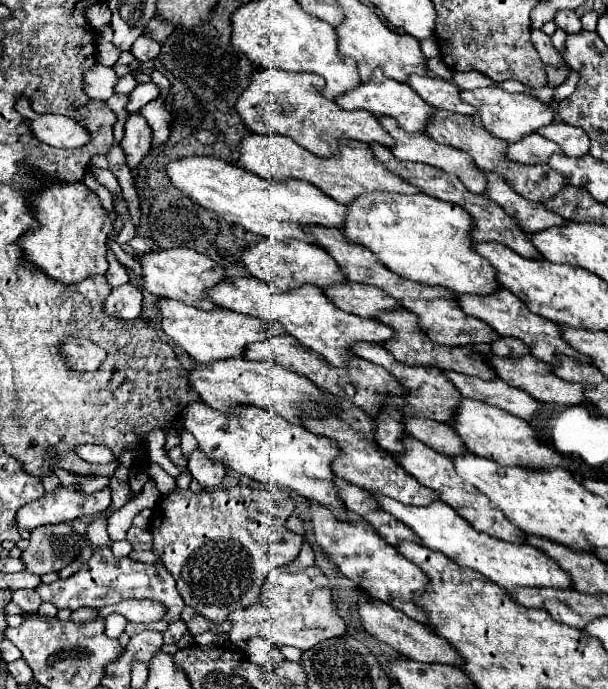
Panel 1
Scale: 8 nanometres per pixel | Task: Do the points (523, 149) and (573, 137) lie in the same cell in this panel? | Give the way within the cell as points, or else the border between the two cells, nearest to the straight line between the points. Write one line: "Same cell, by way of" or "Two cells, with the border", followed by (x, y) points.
Two cells, with the border (537, 133), (560, 146), (562, 153)

